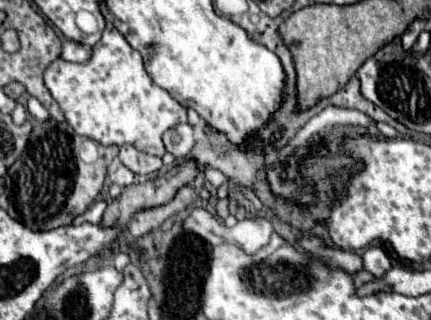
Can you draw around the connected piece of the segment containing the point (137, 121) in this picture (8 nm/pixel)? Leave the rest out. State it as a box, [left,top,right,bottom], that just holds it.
[43,23,187,157]

